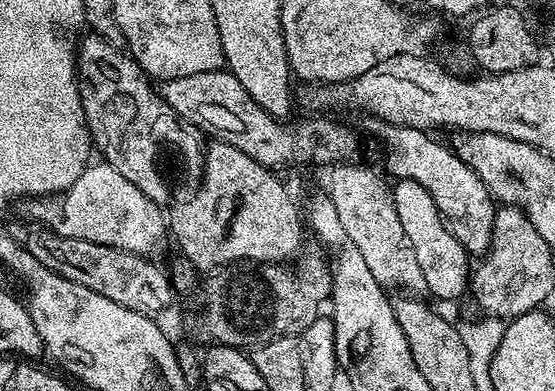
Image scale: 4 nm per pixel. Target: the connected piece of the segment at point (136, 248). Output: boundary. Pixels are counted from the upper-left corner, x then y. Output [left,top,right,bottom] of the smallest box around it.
[29,163,168,259]

